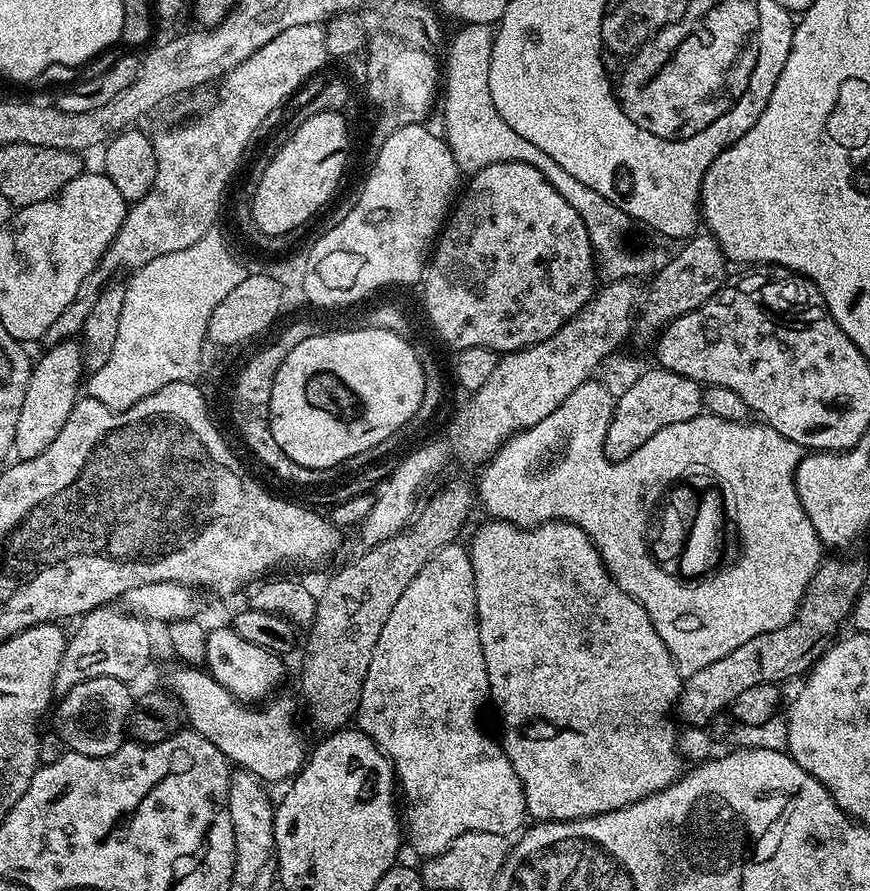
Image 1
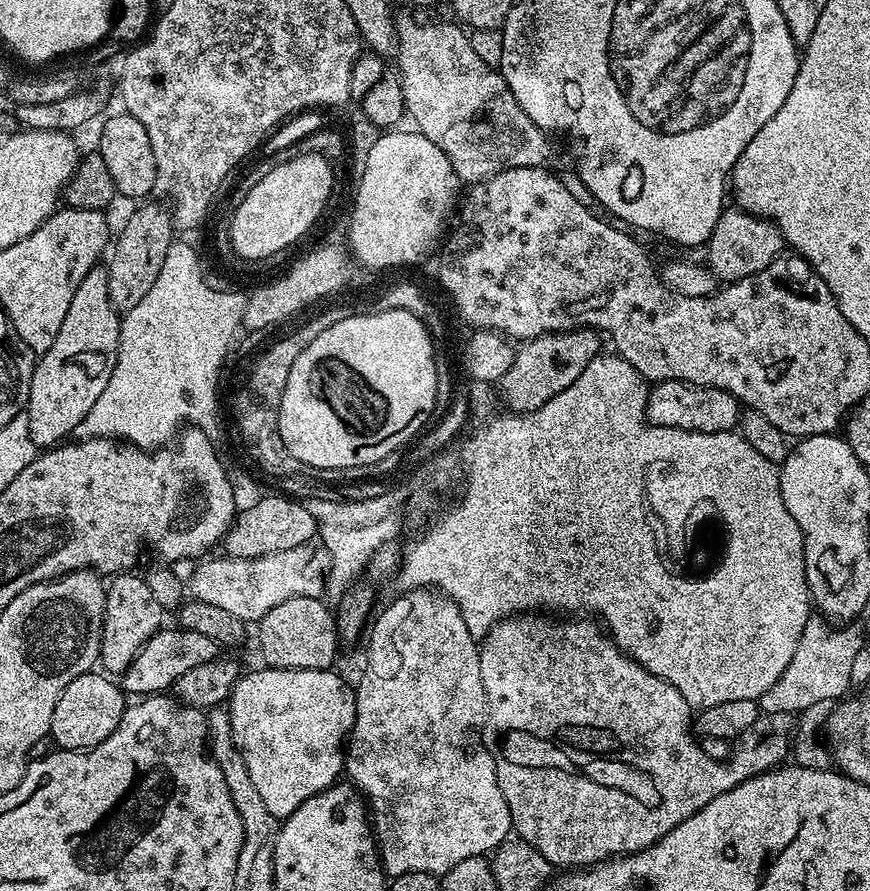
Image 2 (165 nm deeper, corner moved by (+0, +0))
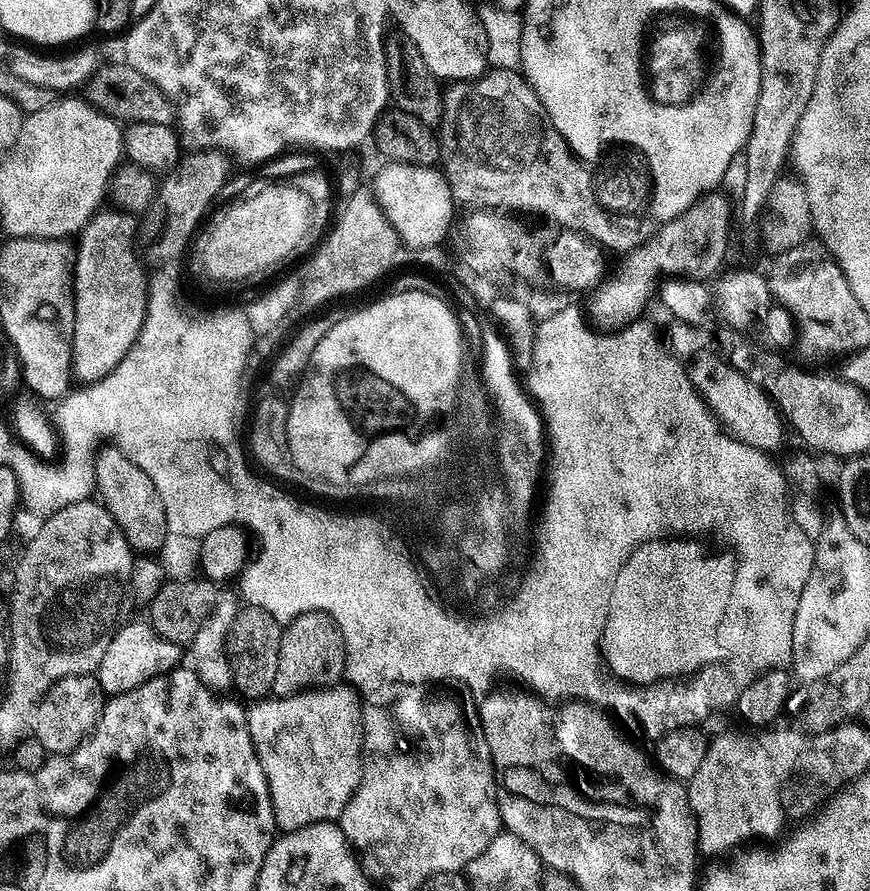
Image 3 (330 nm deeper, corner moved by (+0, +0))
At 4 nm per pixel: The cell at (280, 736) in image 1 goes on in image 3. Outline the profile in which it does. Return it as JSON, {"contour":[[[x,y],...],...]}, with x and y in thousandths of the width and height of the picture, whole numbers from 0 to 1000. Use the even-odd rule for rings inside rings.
{"contour":[[[392,765],[376,772],[339,777],[336,781],[320,781],[297,786],[284,796],[287,828],[292,833],[292,842],[297,846],[297,855],[301,855],[301,869],[306,869],[306,878],[308,879],[310,896],[315,905],[317,928],[323,935],[337,934],[347,927],[356,927],[366,923],[375,923],[376,920],[390,921],[393,909],[398,909],[398,900],[402,900],[402,896],[414,877],[414,866],[418,863],[418,805],[421,796],[414,791],[414,786],[416,786],[415,778],[399,767]]]}

